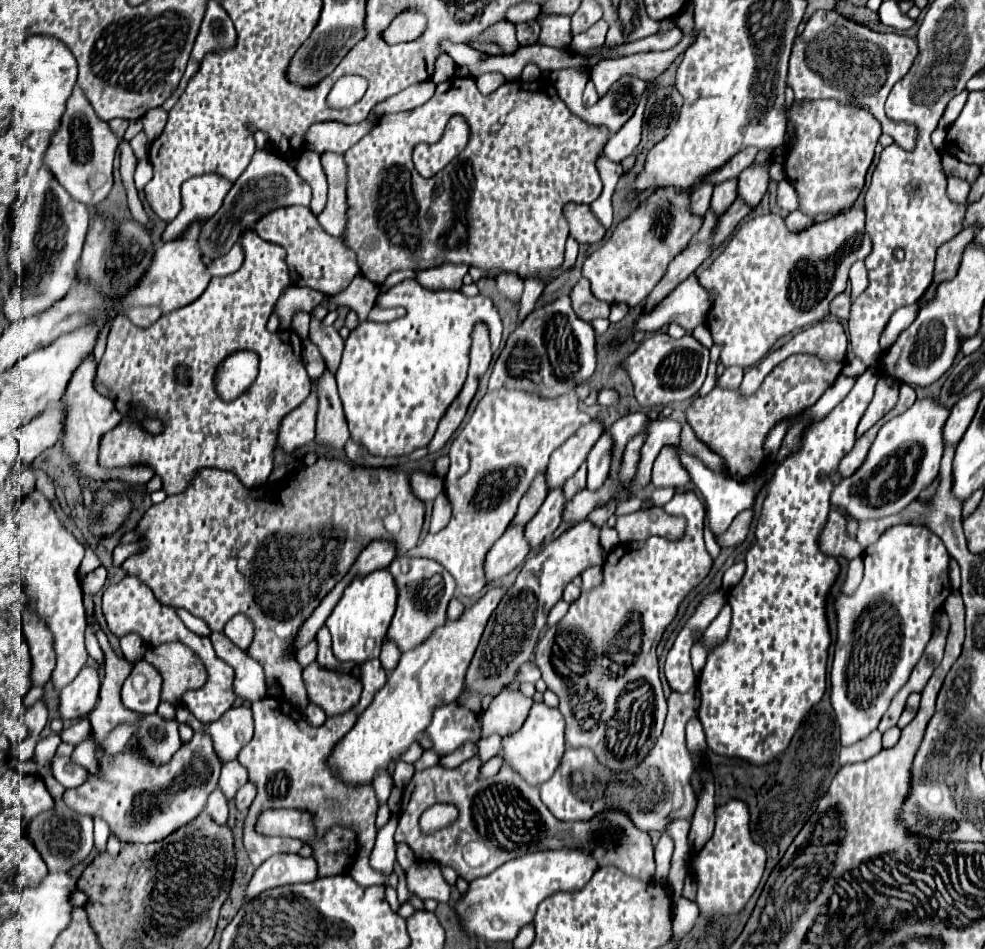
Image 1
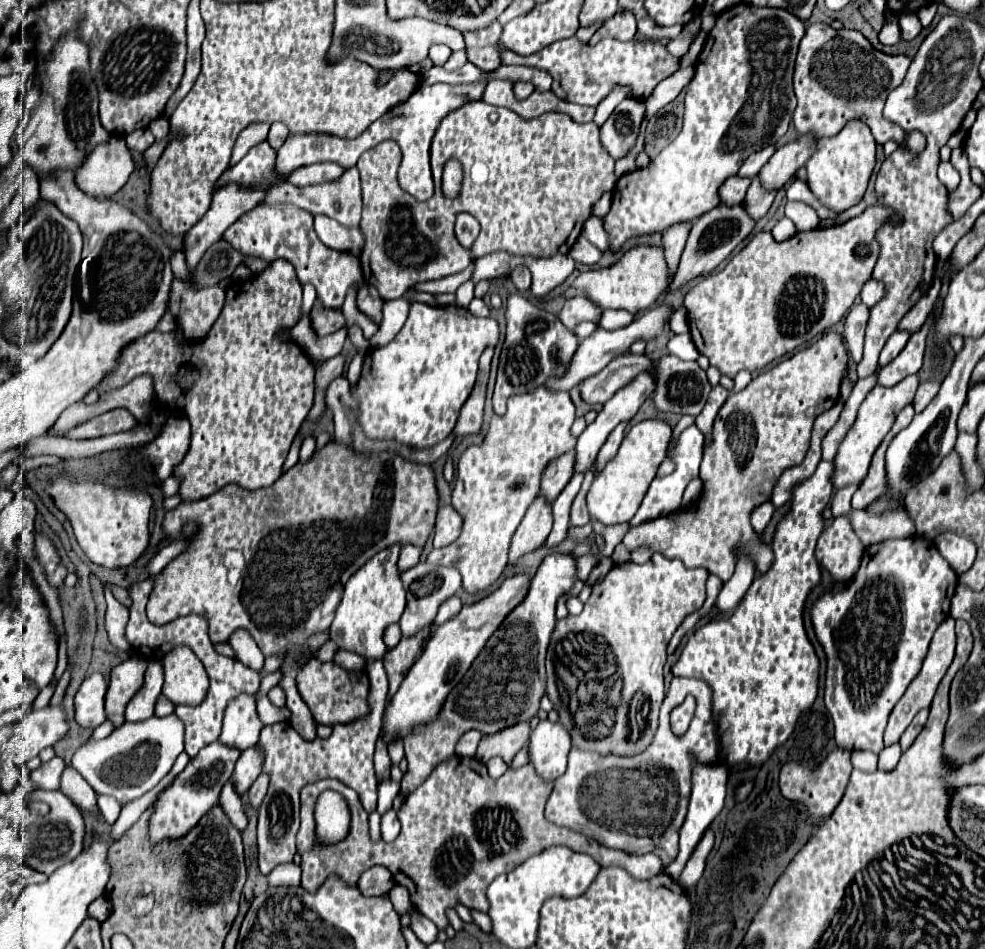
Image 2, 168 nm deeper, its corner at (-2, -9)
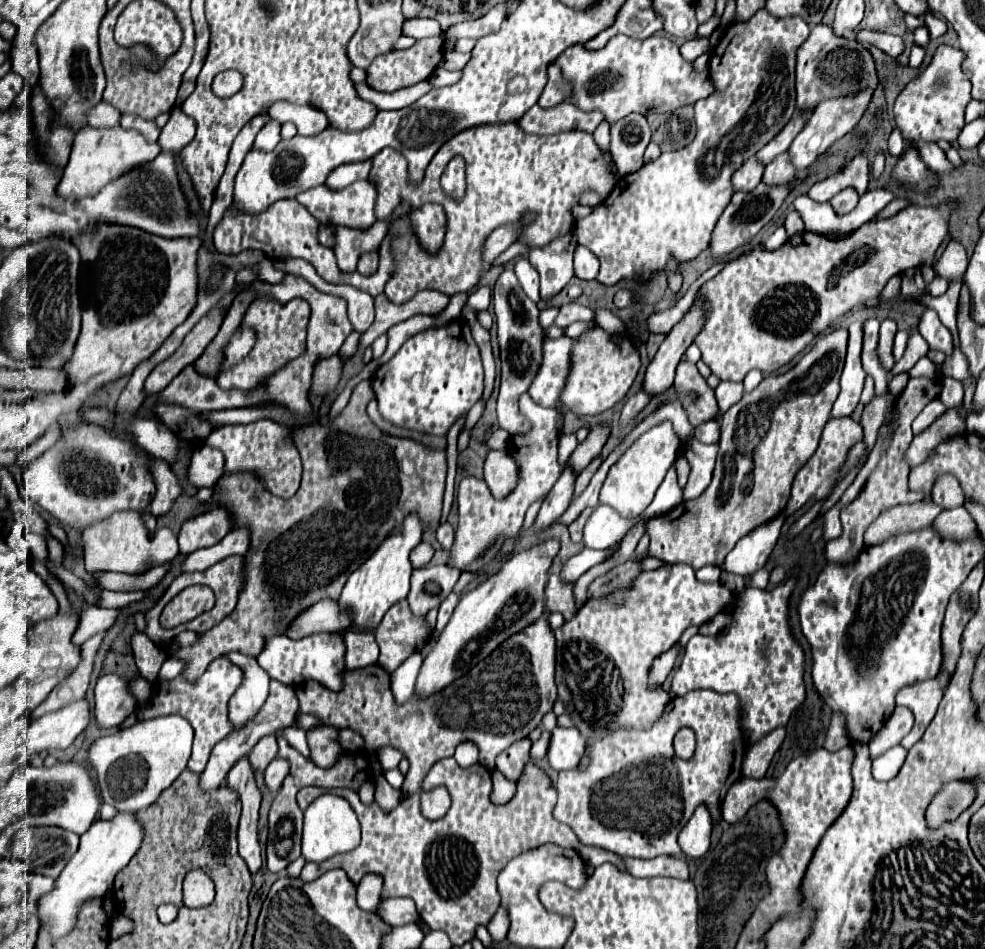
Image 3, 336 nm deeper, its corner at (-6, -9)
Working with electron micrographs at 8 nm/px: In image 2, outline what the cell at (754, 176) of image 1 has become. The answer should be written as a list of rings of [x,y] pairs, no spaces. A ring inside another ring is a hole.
[[[800,137],[780,147],[768,161],[768,165],[760,169],[758,173],[760,185],[764,185],[768,191],[778,191],[780,187],[784,187],[794,177],[798,167],[802,167],[806,159],[812,155],[812,149],[814,149],[812,137]]]

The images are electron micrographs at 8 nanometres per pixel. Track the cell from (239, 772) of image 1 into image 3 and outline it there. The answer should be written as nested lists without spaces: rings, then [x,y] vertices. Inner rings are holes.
[[[266,735],[250,751],[250,763],[254,769],[264,769],[276,757],[276,753],[278,753],[276,735]]]

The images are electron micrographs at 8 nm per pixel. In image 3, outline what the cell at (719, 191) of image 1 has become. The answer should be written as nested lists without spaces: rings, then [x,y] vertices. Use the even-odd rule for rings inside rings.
[[[748,157],[748,161],[744,161],[744,165],[734,173],[732,183],[736,191],[752,191],[756,189],[756,185],[762,181],[762,173],[764,173],[764,165],[760,165],[760,161],[756,161],[756,157]]]

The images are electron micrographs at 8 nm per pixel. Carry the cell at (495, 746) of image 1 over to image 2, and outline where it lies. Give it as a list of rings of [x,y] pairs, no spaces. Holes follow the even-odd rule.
[[[492,757],[492,759],[486,763],[486,767],[488,767],[488,773],[490,773],[492,777],[500,777],[500,775],[508,769],[508,763],[506,763],[502,757]]]

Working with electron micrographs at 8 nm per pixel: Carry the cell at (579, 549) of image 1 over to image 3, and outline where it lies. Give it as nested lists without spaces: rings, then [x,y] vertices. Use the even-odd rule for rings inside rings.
[[[544,613],[534,625],[504,641],[484,661],[470,669],[470,673],[458,677],[452,685],[432,697],[414,695],[404,705],[398,705],[390,691],[390,673],[380,669],[380,665],[346,671],[344,689],[340,693],[316,685],[316,681],[308,681],[306,685],[296,687],[296,695],[302,713],[318,717],[324,725],[360,733],[366,739],[366,751],[376,751],[384,745],[400,749],[410,761],[402,785],[402,793],[408,797],[420,793],[420,783],[432,765],[452,757],[458,743],[472,741],[478,745],[480,763],[492,771],[498,753],[542,723],[542,717],[552,711],[556,701],[554,645],[556,639],[548,627],[548,615]]]

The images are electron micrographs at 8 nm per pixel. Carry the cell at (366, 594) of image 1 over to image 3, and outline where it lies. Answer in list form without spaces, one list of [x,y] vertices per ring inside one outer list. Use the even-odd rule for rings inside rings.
[[[410,513],[404,523],[400,527],[396,527],[372,553],[372,557],[368,557],[368,561],[364,561],[346,581],[340,603],[342,605],[350,605],[354,611],[354,623],[360,629],[366,631],[374,631],[384,613],[398,601],[408,597],[408,589],[410,589],[410,575],[412,575],[412,565],[410,565],[410,551],[422,541],[422,521],[416,513]]]

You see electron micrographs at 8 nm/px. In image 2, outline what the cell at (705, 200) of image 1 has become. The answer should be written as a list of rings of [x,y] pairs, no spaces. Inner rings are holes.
[[[686,221],[686,223],[680,223],[680,225],[672,225],[662,237],[664,241],[664,255],[666,255],[666,261],[668,261],[668,267],[670,267],[670,273],[676,271],[678,267],[678,259],[682,255],[682,249],[686,245],[686,239],[688,239],[688,233],[692,229],[692,221]]]

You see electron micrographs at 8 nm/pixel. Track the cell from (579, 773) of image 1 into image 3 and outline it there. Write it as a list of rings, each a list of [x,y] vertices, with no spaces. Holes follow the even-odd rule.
[[[690,691],[684,697],[674,697],[656,725],[650,729],[616,729],[592,743],[592,759],[586,771],[562,771],[558,775],[558,803],[554,817],[566,823],[576,833],[582,845],[600,847],[620,857],[632,859],[654,859],[656,855],[678,855],[680,847],[676,837],[688,823],[698,805],[708,805],[712,819],[720,823],[720,805],[728,787],[742,777],[742,759],[746,751],[744,733],[740,729],[740,703],[736,695],[720,695],[714,691]],[[690,727],[696,733],[696,755],[690,761],[676,757],[672,739],[682,729]]]

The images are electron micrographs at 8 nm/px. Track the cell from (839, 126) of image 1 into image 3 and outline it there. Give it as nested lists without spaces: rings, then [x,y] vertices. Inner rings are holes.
[[[844,189],[844,191],[840,191],[838,195],[834,195],[834,197],[830,199],[830,203],[832,203],[832,209],[834,209],[836,213],[846,215],[846,213],[850,213],[850,211],[856,207],[858,199],[860,199],[860,195],[858,195],[854,189]]]

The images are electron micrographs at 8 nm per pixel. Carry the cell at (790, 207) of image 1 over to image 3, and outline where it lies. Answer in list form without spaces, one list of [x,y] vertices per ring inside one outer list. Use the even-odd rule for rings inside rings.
[[[792,211],[792,213],[786,217],[784,229],[786,229],[788,237],[794,237],[796,233],[802,233],[802,231],[804,231],[804,223],[802,223],[802,219],[800,219],[800,215],[798,215],[796,211]]]

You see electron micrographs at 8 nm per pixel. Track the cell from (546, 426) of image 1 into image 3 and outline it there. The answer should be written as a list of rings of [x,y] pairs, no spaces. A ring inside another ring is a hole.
[[[524,393],[520,397],[520,413],[532,423],[532,431],[526,435],[510,437],[510,441],[508,441],[510,453],[518,465],[518,485],[512,495],[498,501],[492,497],[492,493],[484,481],[474,479],[474,477],[462,479],[460,489],[458,489],[460,521],[458,521],[456,541],[450,549],[448,565],[454,563],[454,567],[466,567],[472,561],[480,559],[482,553],[500,537],[506,539],[506,537],[518,535],[526,509],[536,499],[544,497],[562,473],[562,467],[558,465],[558,439],[560,439],[560,429],[562,429],[562,419],[560,419],[558,409],[540,407],[528,397],[528,393]]]

